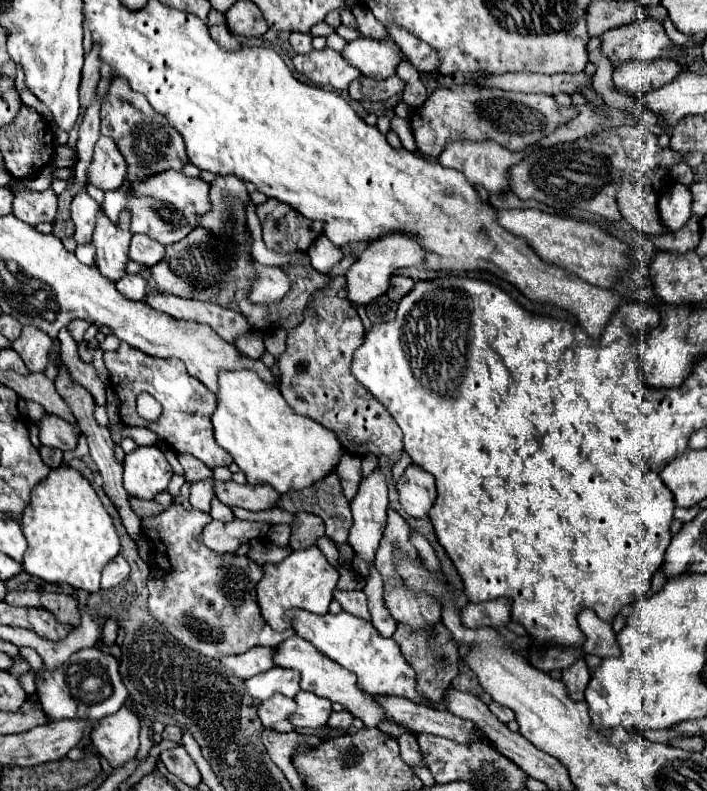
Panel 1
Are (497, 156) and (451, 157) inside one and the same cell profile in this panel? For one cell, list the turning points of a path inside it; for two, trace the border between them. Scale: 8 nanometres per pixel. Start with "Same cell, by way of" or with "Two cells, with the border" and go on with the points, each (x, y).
Same cell, by way of (451, 151)

